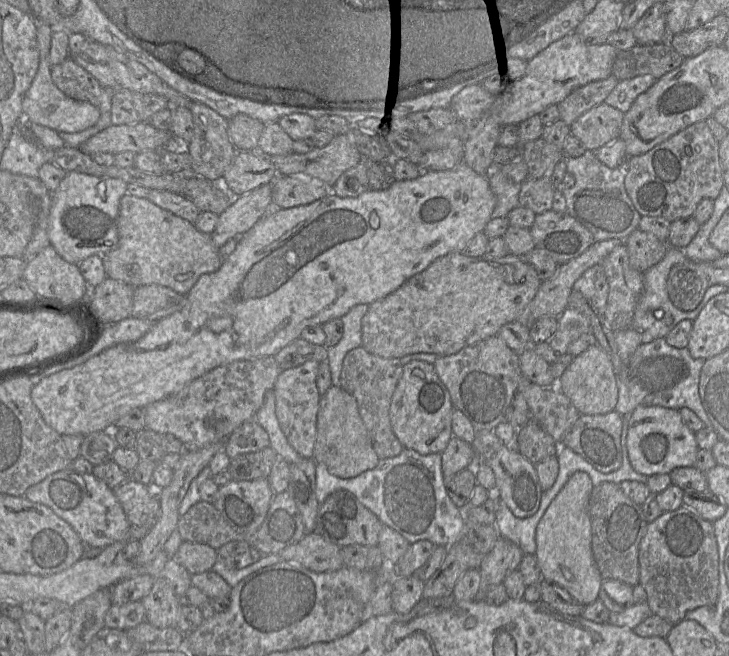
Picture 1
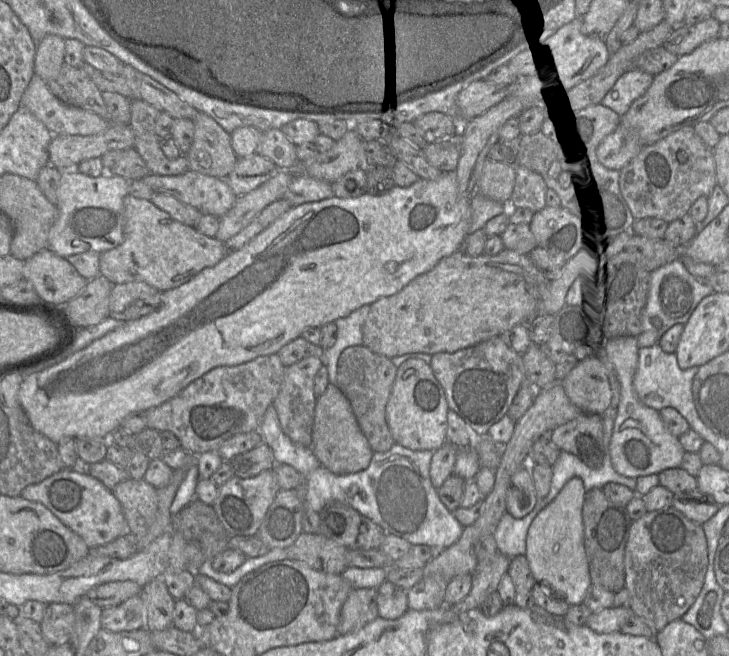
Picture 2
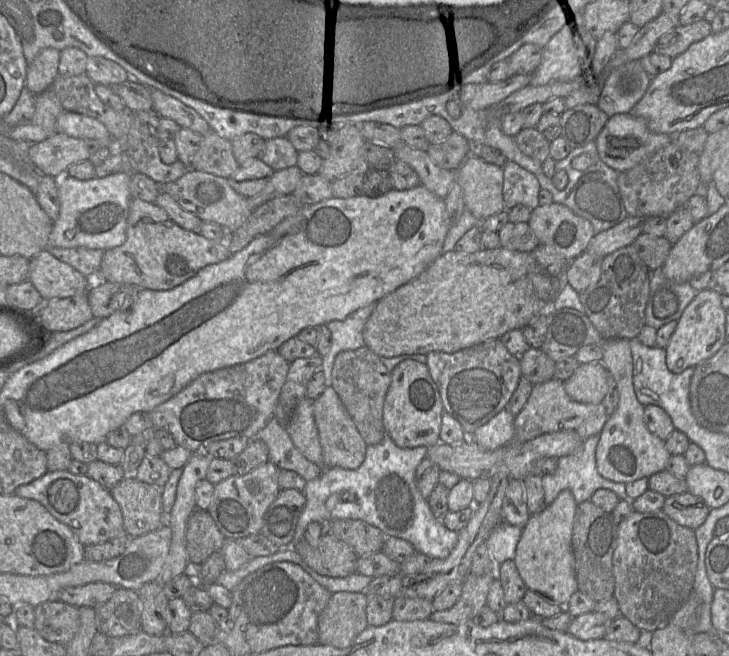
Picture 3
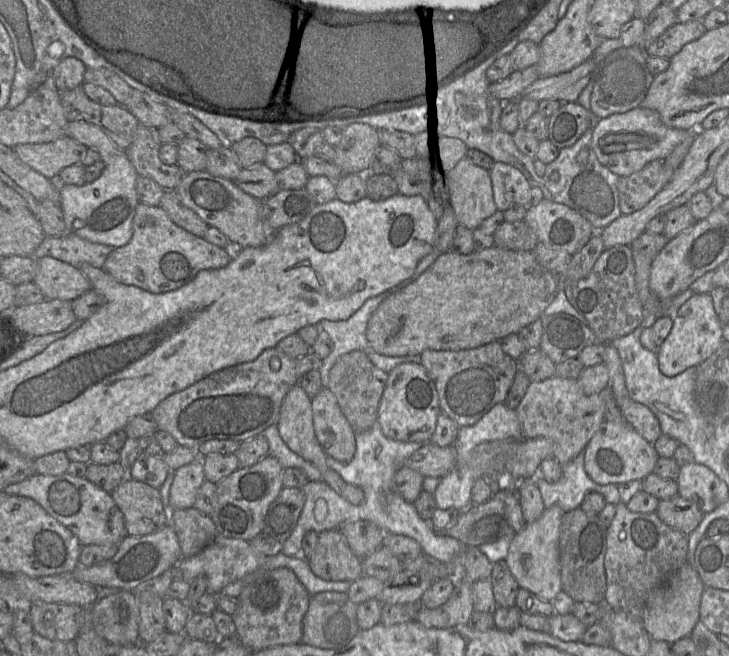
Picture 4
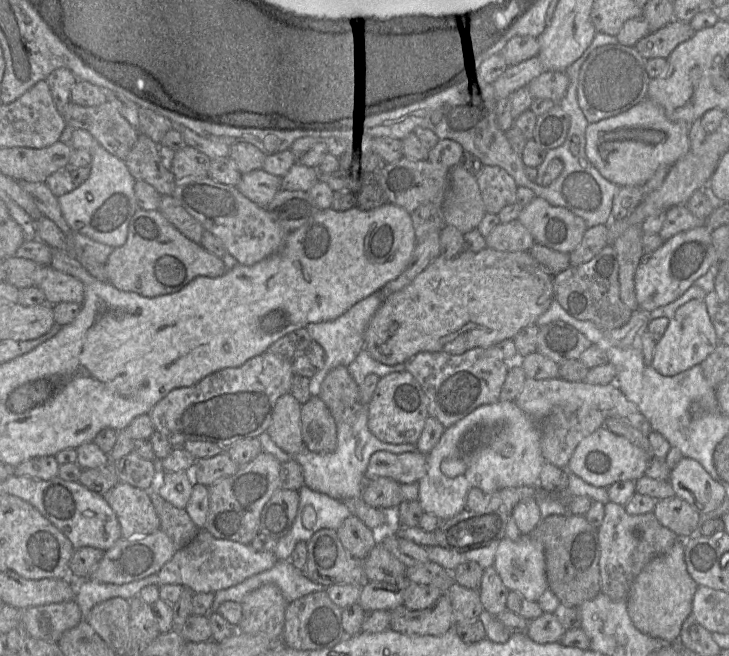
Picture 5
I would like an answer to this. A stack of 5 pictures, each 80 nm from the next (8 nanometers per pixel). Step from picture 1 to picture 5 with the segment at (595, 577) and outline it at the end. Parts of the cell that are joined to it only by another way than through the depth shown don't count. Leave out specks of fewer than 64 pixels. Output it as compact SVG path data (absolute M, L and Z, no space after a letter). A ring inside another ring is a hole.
M523 535L516 541L507 537L501 539L493 566L510 591L519 592L528 600L538 601L549 588L543 544L529 535Z

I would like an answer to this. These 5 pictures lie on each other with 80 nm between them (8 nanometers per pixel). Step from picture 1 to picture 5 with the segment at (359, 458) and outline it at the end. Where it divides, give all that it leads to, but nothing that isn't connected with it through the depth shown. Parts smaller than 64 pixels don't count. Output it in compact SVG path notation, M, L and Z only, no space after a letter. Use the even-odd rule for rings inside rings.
M312 396L301 408L301 431L306 449L332 453L337 447L335 419L319 396Z

